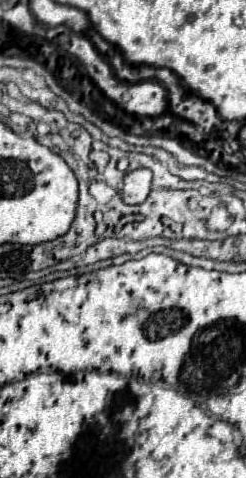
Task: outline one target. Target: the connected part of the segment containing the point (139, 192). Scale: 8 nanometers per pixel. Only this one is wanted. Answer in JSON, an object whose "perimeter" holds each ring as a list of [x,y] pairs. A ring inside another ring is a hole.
{"perimeter":[[[134,169],[132,173],[124,175],[124,187],[122,187],[122,199],[128,205],[140,205],[146,201],[150,193],[152,183],[152,171],[150,169]]]}

